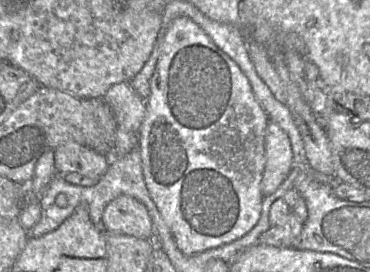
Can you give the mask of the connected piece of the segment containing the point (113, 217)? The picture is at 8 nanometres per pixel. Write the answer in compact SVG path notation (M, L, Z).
M120 195L105 207L103 228L108 232L151 239L154 243L154 224L146 206L129 195Z

